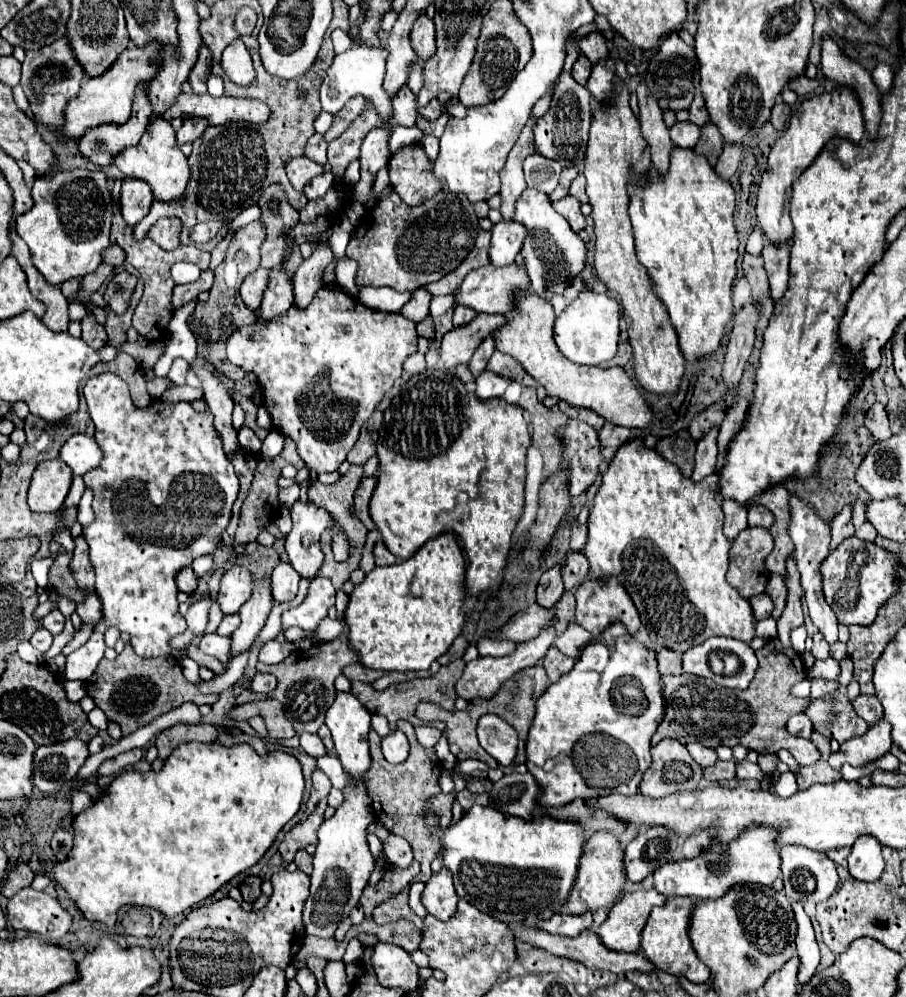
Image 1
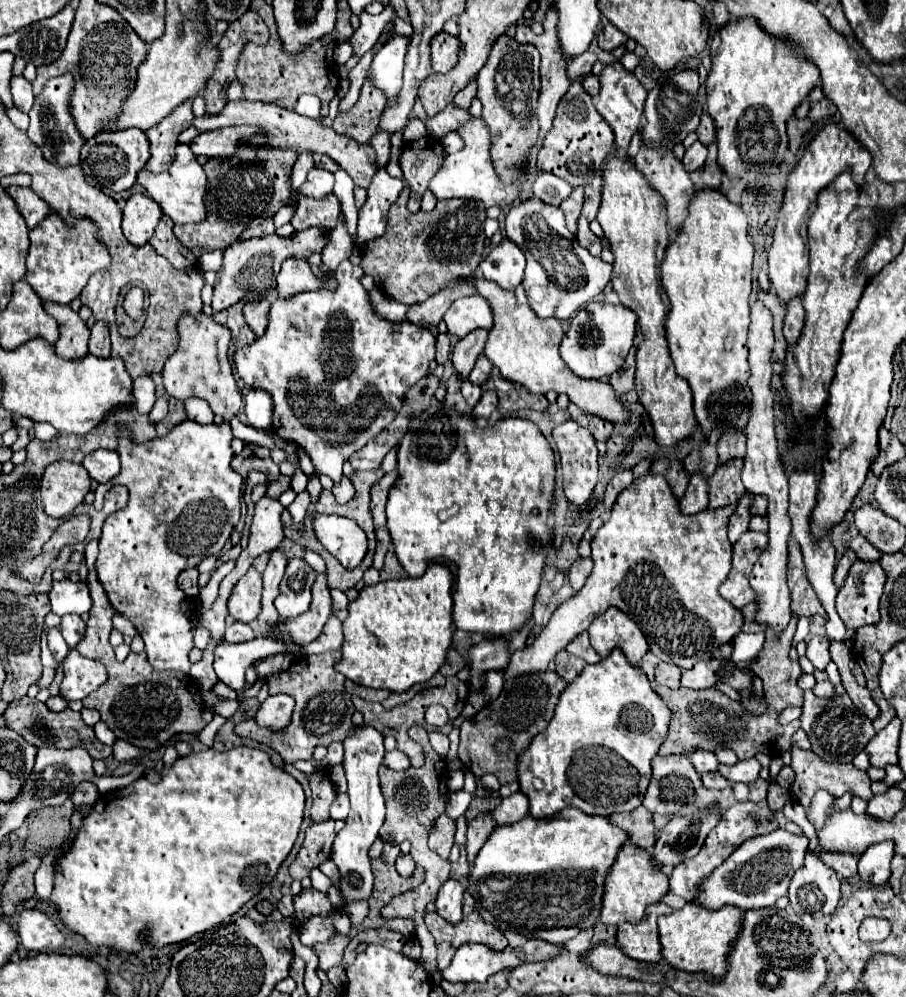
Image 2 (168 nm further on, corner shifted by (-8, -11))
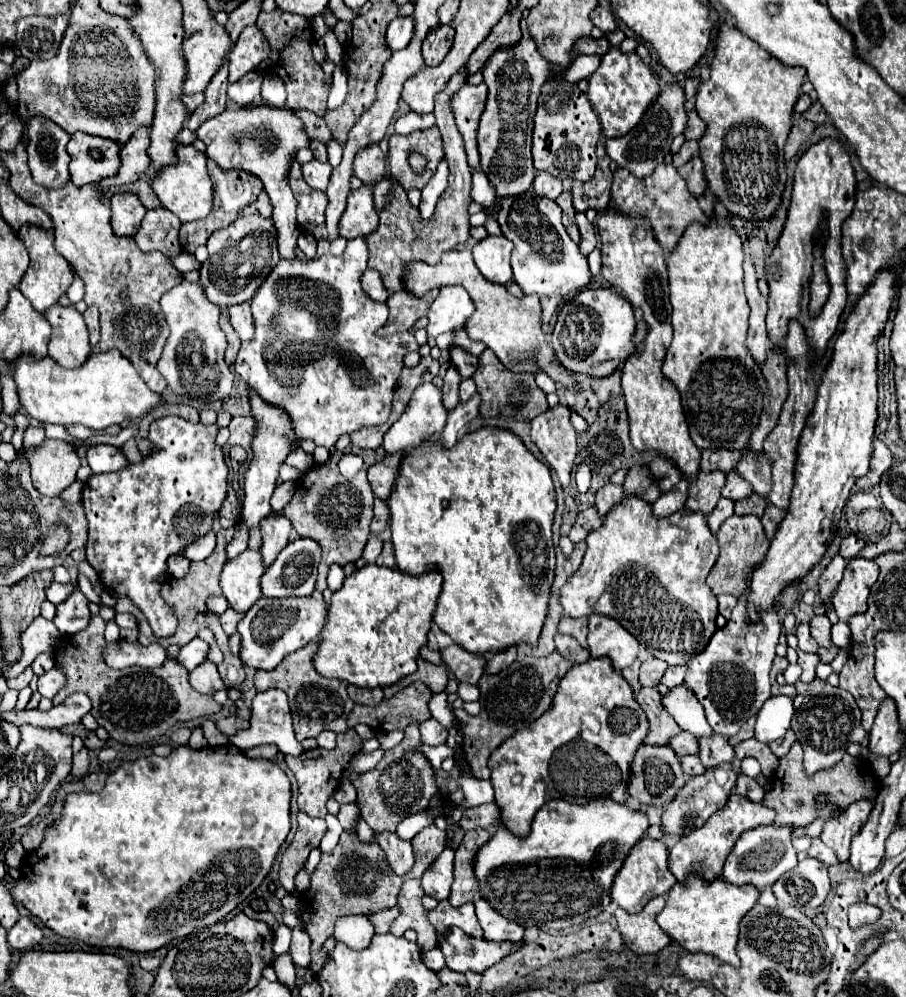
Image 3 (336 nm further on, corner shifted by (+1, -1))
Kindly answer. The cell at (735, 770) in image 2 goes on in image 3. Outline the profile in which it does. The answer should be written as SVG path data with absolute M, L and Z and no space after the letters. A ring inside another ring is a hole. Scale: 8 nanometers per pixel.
M714 735L714 737L700 737L700 759L704 767L718 767L722 763L732 763L734 761L734 749L730 747L728 739L724 735Z

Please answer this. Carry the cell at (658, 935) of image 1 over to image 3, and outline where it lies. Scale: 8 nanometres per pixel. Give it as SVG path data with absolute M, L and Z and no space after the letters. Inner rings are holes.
M688 877L688 881L676 883L666 893L666 905L658 913L656 921L662 931L678 943L682 949L690 953L708 953L718 957L728 965L740 965L736 955L736 941L738 941L738 923L746 911L750 911L758 899L758 891L752 885L736 887L724 883L720 877L712 883L706 883L702 877Z

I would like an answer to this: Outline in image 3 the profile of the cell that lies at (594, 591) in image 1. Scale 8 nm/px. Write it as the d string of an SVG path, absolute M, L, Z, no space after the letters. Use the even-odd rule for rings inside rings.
M588 617L588 649L592 657L610 657L616 671L632 665L638 655L638 641L610 617Z

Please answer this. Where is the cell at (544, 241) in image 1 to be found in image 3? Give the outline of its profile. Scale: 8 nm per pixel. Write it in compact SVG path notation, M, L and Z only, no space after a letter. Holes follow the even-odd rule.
M528 189L516 197L502 197L498 223L502 235L514 243L512 251L512 271L514 281L520 285L524 295L536 293L542 303L542 323L546 325L558 305L564 303L566 295L572 291L580 291L592 283L592 273L588 269L588 257L580 253L578 243L574 243L564 225L562 225L562 209L556 201L540 197L534 189Z

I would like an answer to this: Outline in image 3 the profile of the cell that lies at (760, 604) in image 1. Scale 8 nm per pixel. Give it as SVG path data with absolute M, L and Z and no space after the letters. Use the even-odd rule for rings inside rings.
M718 595L718 609L720 609L720 615L722 617L726 617L726 619L730 619L730 613L732 613L732 609L734 609L734 605L736 605L736 597L734 595Z

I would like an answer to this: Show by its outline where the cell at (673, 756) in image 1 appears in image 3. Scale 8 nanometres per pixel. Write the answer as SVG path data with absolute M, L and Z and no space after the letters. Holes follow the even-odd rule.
M640 745L636 751L636 757L632 761L632 779L628 785L628 793L634 801L648 807L662 807L664 803L672 801L676 793L684 787L686 779L682 773L680 757L670 747L652 747L652 745Z

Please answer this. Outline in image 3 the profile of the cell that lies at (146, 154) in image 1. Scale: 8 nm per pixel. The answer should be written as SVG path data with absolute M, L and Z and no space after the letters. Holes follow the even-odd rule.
M178 145L176 157L176 165L166 165L164 169L156 171L156 175L150 179L150 187L160 199L162 207L172 211L182 223L204 219L212 207L212 181L206 171L206 155L196 151L192 145Z

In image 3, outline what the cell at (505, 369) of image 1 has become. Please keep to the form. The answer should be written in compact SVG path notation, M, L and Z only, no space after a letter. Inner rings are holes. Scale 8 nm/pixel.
M486 349L480 355L480 363L478 363L478 369L472 375L472 379L476 381L478 393L482 395L480 415L484 415L484 417L492 417L492 415L518 415L518 417L534 419L536 415L540 415L540 413L544 413L548 409L546 393L536 385L534 375L508 371L506 367L500 365L498 357L490 349Z

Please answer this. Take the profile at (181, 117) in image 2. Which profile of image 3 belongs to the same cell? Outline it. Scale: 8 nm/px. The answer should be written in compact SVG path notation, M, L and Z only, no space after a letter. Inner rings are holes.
M150 127L138 129L130 141L122 147L122 167L114 177L108 177L100 181L100 187L112 187L112 185L126 185L142 179L148 171L148 141L150 141Z

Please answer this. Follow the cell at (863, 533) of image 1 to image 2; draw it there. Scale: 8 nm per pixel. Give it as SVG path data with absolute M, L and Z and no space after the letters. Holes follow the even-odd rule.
M857 535L857 537L851 541L851 549L855 551L855 555L857 555L861 561L879 561L879 557L881 557L881 551L877 551L869 541L861 539L861 535Z

